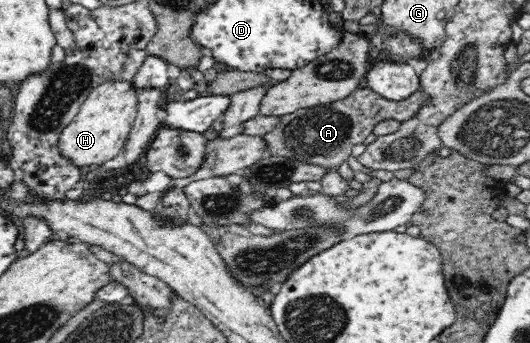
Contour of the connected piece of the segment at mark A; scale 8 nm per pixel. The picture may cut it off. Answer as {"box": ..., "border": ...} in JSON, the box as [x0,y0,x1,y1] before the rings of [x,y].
{"box":[261,87,427,199],"border":[[[370,87],[357,88],[342,100],[312,108],[299,108],[292,114],[279,116],[273,129],[261,136],[269,148],[266,156],[282,156],[325,168],[325,173],[319,180],[322,193],[340,199],[349,186],[338,173],[338,168],[351,155],[352,146],[362,144],[365,137],[373,132],[374,126],[383,120],[396,119],[402,122],[411,119],[426,101],[427,96],[421,89],[408,98],[392,101]]]}

